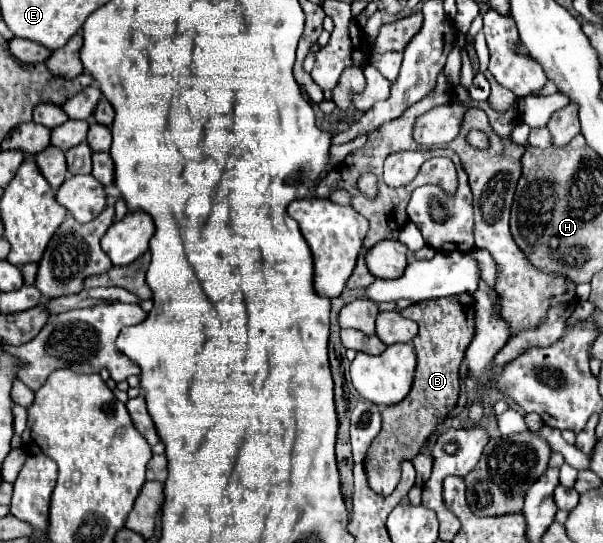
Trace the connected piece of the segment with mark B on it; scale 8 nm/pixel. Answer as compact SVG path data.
M471 294L447 296L427 302L415 302L401 310L401 316L419 324L419 334L413 338L417 352L417 370L411 394L407 394L403 402L383 408L383 430L373 440L363 462L369 486L377 494L389 496L395 490L401 478L401 462L417 456L429 434L437 428L439 422L447 418L447 412L457 404L459 364L475 334L475 308L471 297Z

